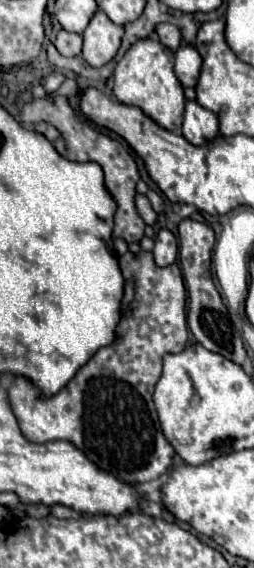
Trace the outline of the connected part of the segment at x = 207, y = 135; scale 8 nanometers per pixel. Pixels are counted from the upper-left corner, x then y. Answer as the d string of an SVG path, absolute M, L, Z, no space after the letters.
M187 100L185 116L183 116L183 136L191 144L201 146L201 144L213 140L219 134L217 128L219 128L219 124L217 124L217 116L213 112L209 112L207 108L201 108L193 100Z

